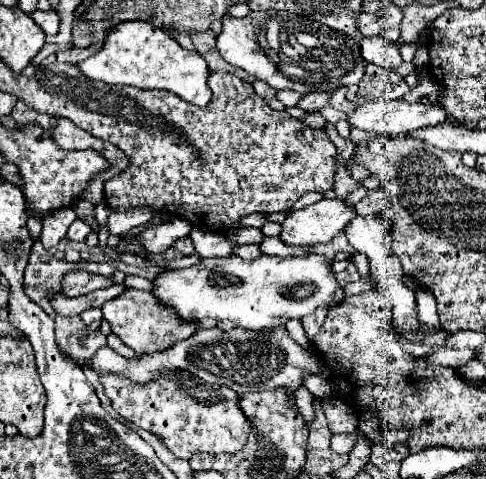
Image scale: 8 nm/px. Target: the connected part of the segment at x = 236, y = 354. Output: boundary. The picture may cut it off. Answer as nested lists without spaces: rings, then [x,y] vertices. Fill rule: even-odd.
[[[276,327],[272,331],[246,331],[246,329],[232,329],[232,331],[220,331],[220,329],[204,329],[188,337],[186,341],[174,343],[170,349],[142,355],[140,359],[126,359],[114,353],[110,347],[102,347],[96,351],[90,365],[96,371],[114,371],[114,373],[126,373],[128,379],[134,383],[144,383],[154,379],[160,371],[166,369],[186,369],[200,377],[206,383],[216,383],[234,389],[236,393],[248,393],[248,391],[264,391],[274,387],[286,387],[290,393],[294,393],[296,387],[302,385],[300,377],[306,371],[320,371],[320,363],[316,357],[312,357],[306,349],[302,349],[284,327]]]

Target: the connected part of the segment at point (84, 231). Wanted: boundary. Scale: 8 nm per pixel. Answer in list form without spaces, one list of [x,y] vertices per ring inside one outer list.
[[[76,219],[70,229],[68,229],[68,239],[74,239],[74,241],[84,241],[84,237],[90,233],[90,225],[84,223],[82,219]]]

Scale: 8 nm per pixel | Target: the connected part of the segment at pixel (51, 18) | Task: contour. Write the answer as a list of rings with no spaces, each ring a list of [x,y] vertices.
[[[34,11],[32,13],[32,19],[48,33],[48,35],[54,35],[58,33],[58,15],[56,11]]]

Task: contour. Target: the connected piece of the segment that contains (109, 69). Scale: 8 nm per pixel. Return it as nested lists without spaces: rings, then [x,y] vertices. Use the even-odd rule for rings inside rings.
[[[146,21],[118,23],[110,31],[110,35],[106,35],[104,47],[86,61],[76,63],[76,67],[90,79],[98,79],[110,85],[166,89],[198,107],[204,107],[212,99],[212,91],[208,87],[210,67],[204,57],[200,57],[198,51],[184,49],[162,27],[156,27]]]

